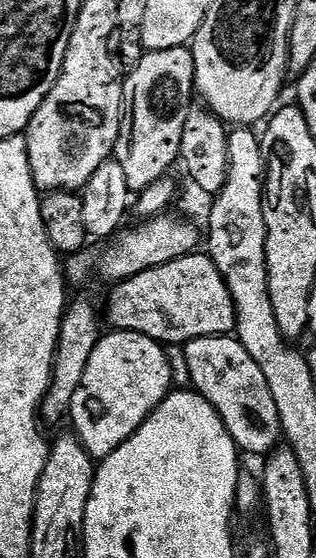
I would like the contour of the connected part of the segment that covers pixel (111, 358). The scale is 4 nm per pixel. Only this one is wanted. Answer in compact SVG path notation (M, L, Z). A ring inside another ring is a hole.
M128 331L106 332L95 351L91 351L91 359L87 359L87 371L83 371L83 383L79 383L75 399L71 399L68 420L73 421L72 432L92 458L104 459L113 454L124 441L139 431L139 427L155 412L159 403L169 396L174 388L173 369L165 353L168 353L166 346L160 341L152 341L147 335Z

